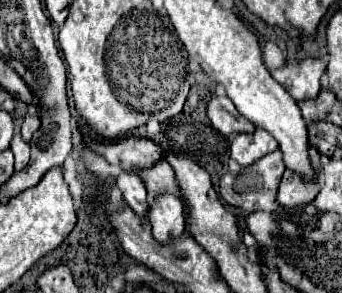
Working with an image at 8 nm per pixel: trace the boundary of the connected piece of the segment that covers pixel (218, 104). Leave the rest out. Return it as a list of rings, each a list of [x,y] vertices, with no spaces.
[[[215,96],[207,106],[207,116],[213,128],[225,136],[255,132],[255,126],[237,112],[237,108],[233,106],[233,102],[227,96]]]

